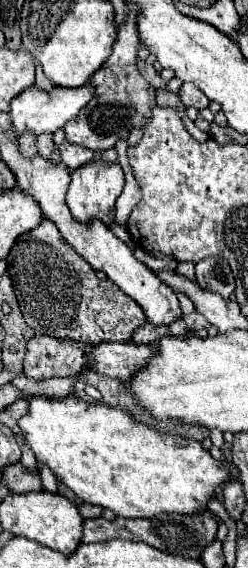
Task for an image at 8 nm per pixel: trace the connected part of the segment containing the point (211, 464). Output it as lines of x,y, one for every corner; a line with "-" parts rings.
32,398
28,412
18,420
26,446
34,452
40,464
46,464
54,476
66,484
82,502
98,504
124,518
152,518
160,512
196,514
206,510
208,498
214,488
230,478
228,470
216,462
210,452
196,440
178,438
172,434
156,432
144,424
130,420
120,408
108,408
104,404
88,404
82,398

